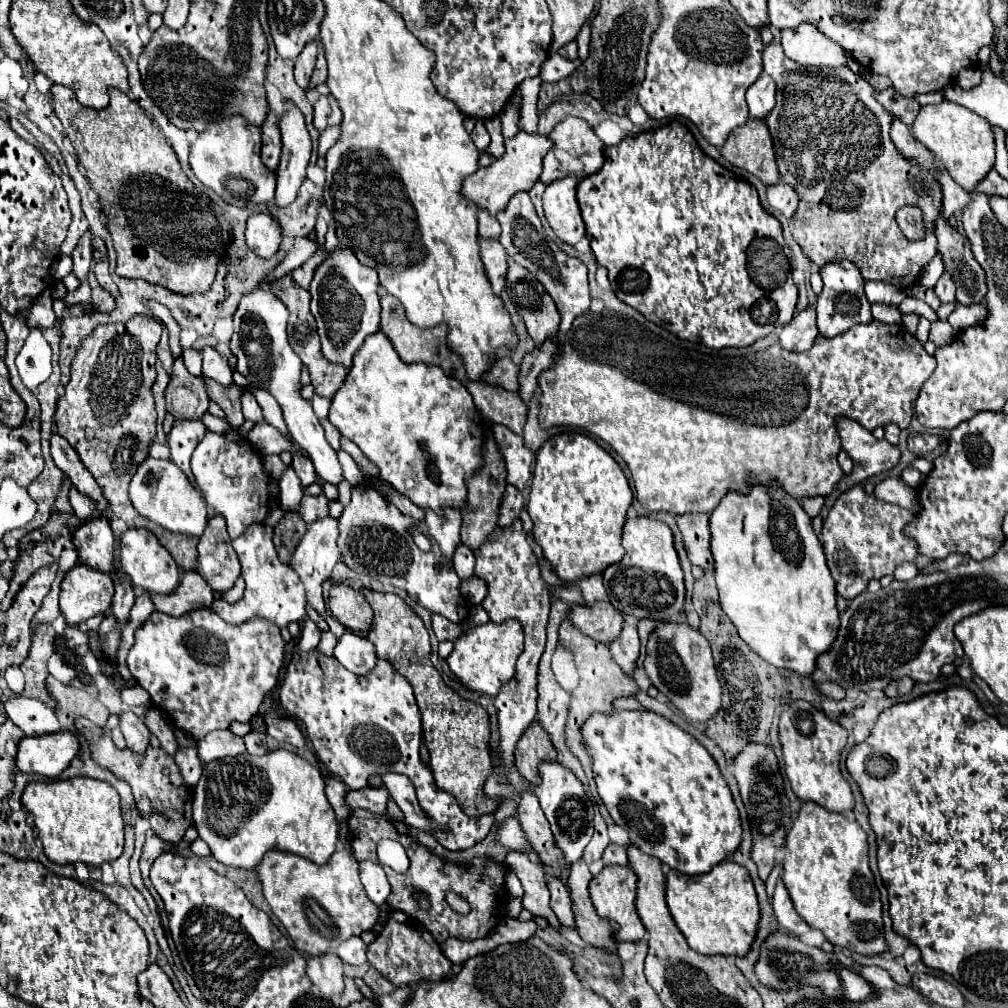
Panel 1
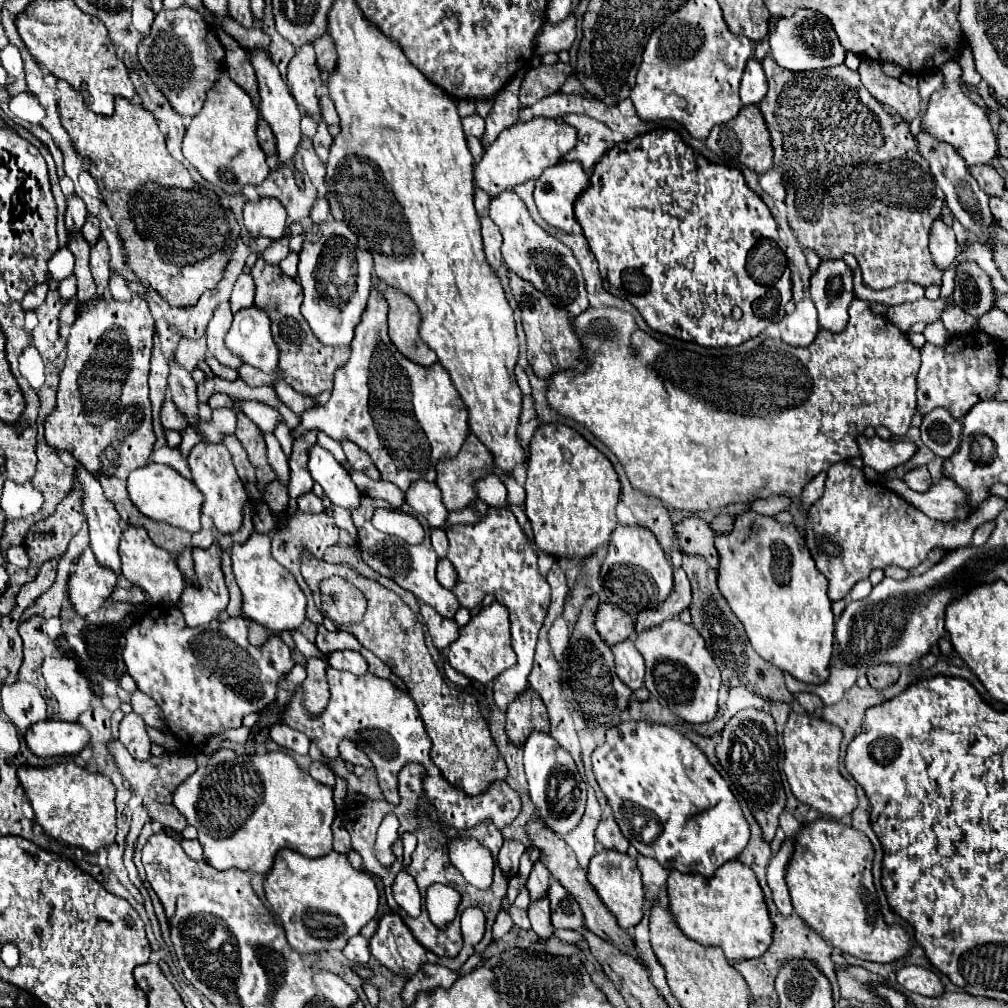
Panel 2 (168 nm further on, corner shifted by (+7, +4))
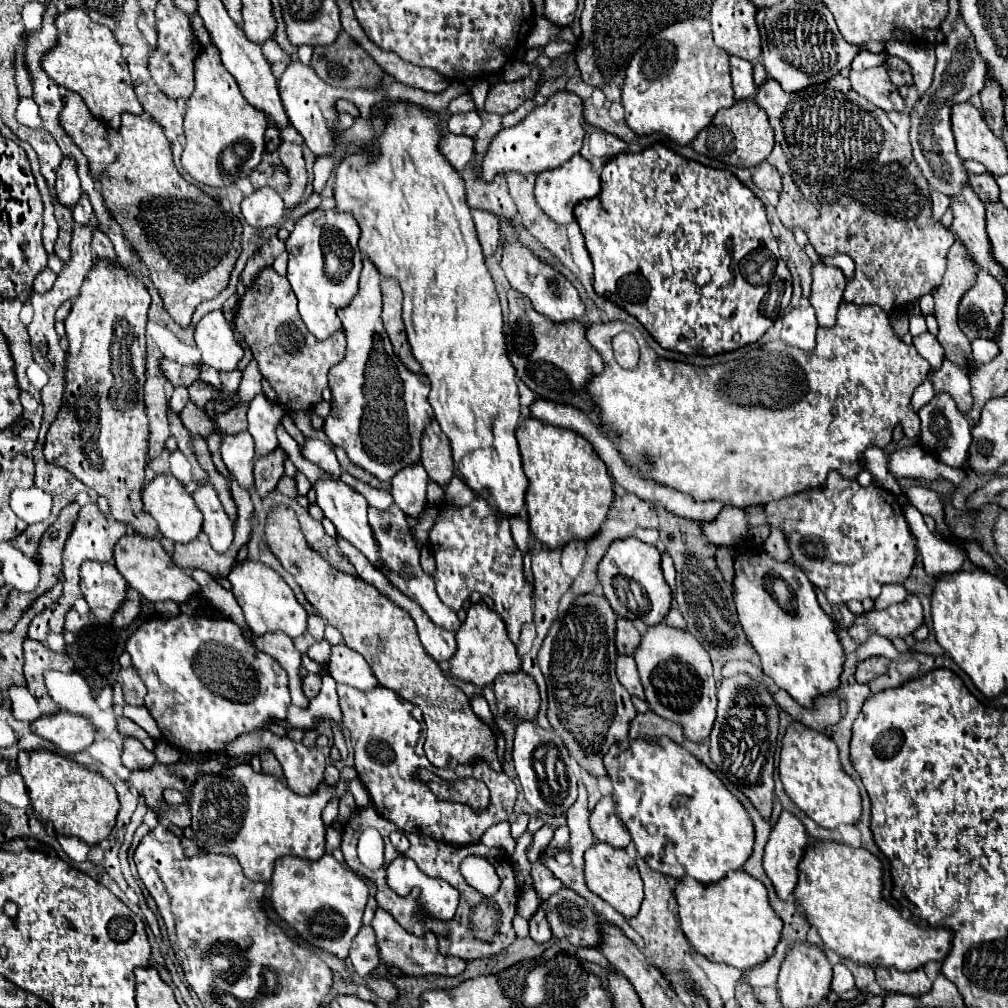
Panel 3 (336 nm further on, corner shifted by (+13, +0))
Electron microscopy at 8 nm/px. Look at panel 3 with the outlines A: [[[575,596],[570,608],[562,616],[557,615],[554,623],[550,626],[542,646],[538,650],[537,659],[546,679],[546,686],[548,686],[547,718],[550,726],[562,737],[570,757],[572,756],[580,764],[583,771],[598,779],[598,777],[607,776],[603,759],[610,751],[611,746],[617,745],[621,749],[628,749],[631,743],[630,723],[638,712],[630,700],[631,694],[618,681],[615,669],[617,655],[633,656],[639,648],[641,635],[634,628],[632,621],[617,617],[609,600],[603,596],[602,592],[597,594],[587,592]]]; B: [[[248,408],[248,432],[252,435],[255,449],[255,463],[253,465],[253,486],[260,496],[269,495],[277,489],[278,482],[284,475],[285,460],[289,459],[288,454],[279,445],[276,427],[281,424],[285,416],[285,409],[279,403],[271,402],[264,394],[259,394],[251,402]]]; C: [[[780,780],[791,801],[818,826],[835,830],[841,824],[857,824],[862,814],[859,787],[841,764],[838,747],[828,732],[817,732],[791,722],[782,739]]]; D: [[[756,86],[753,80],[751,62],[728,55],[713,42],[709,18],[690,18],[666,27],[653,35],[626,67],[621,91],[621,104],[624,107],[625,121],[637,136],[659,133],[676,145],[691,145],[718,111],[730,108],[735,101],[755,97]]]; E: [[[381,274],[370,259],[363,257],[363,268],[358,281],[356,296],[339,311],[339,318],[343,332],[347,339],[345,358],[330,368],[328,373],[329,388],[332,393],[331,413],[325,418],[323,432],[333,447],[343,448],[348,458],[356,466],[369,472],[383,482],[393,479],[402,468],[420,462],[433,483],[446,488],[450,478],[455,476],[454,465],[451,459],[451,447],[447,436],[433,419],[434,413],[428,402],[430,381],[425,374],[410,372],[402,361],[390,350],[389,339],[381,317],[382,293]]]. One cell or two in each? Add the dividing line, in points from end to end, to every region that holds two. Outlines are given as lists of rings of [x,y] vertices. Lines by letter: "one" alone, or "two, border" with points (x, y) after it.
A: two, border (617, 617), (614, 643), (618, 653)
B: two, border (278, 446), (268, 454), (255, 459)
C: one
D: two, border (729, 55), (729, 75), (732, 96), (735, 100)
E: two, border (432, 418), (421, 433), (419, 461)

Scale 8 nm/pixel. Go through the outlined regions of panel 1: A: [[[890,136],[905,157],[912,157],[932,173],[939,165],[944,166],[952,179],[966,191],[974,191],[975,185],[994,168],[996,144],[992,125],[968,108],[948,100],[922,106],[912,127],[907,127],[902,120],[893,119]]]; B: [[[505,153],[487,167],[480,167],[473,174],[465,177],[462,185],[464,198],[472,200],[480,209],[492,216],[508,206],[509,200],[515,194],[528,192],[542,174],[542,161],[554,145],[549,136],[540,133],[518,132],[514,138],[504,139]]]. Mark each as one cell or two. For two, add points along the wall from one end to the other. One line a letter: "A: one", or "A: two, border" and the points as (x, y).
A: two, border (910, 127), (910, 133), (930, 151), (939, 164)
B: one

